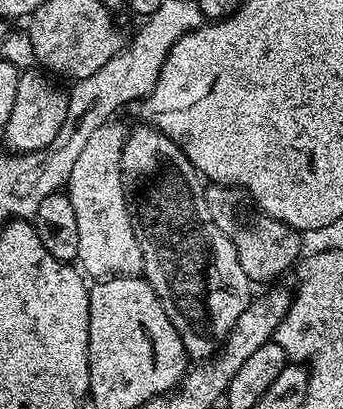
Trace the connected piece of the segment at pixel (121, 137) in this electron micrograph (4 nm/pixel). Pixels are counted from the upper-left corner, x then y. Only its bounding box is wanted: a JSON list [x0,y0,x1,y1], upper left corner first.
[68,125,143,280]

